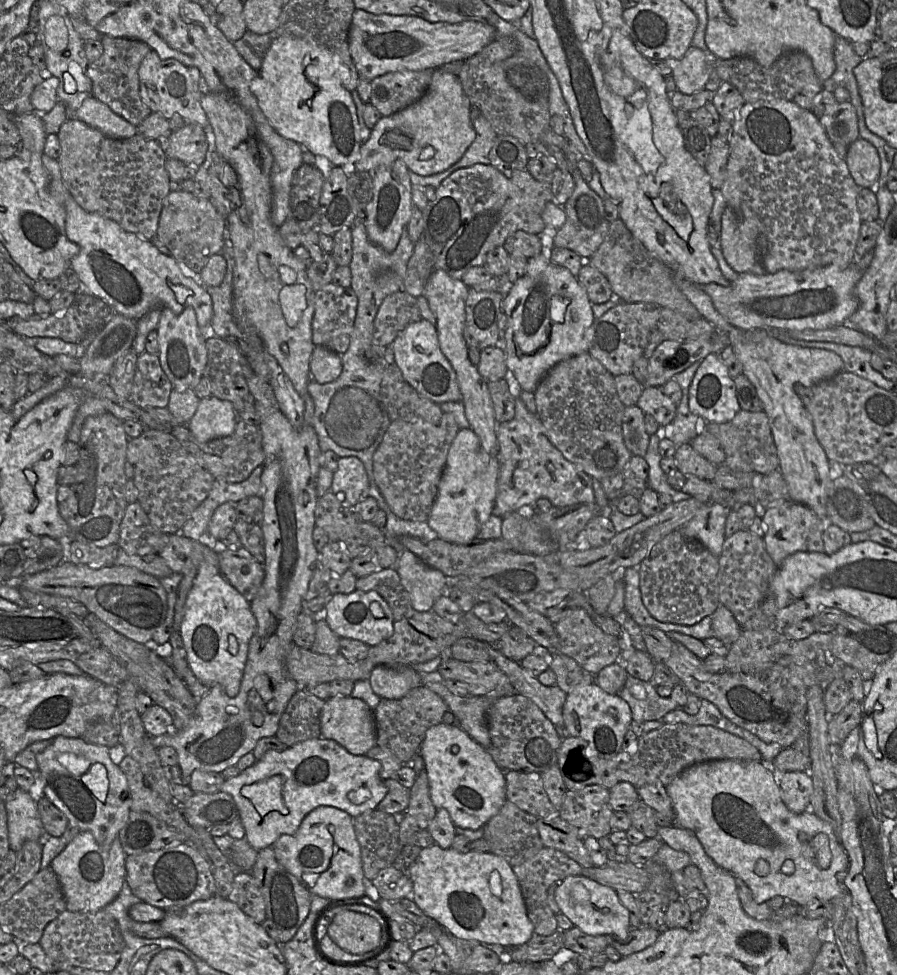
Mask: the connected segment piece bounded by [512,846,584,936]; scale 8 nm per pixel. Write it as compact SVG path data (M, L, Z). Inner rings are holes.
M544 846L534 856L523 863L513 866L525 901L527 915L534 926L534 933L548 936L558 930L556 915L547 902L548 888L554 882L561 882L568 876L583 875L584 867L568 857L564 852Z

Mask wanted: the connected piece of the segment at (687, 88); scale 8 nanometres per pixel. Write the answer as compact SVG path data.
M691 45L681 59L667 58L664 61L672 69L678 91L691 95L706 89L712 64L701 49Z

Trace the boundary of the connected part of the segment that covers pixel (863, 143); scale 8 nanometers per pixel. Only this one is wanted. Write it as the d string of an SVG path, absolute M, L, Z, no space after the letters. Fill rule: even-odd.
M860 137L849 144L845 162L859 187L870 188L877 181L880 174L880 157L869 141Z

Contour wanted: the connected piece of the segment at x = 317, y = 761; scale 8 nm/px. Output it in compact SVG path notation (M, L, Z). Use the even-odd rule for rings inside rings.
M320 737L300 742L283 751L267 752L253 766L241 771L238 776L225 780L220 791L233 797L245 829L245 839L258 852L273 847L281 835L295 834L306 815L319 806L341 809L352 818L377 809L387 794L380 771L379 761L367 756L353 755L336 741Z

